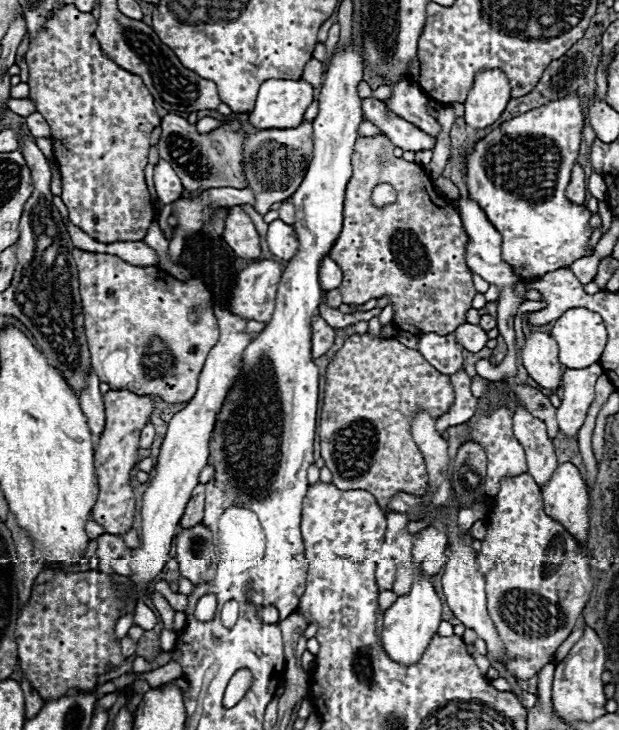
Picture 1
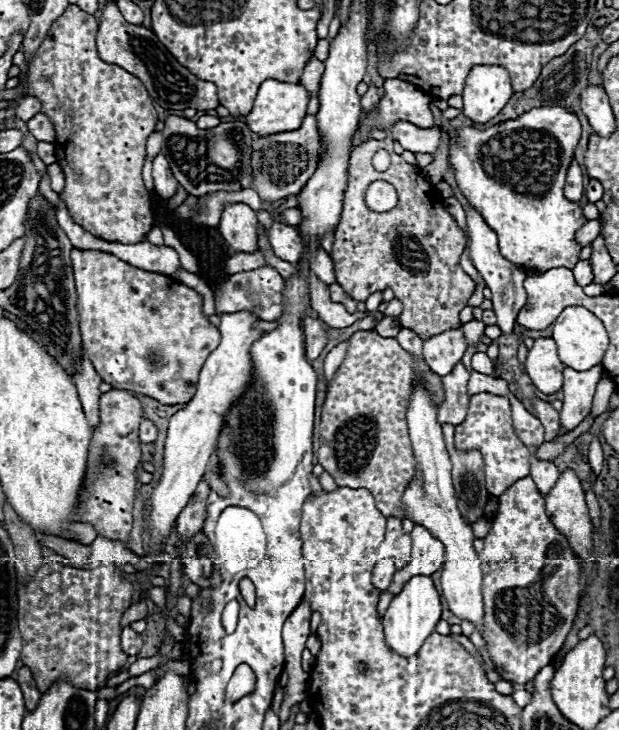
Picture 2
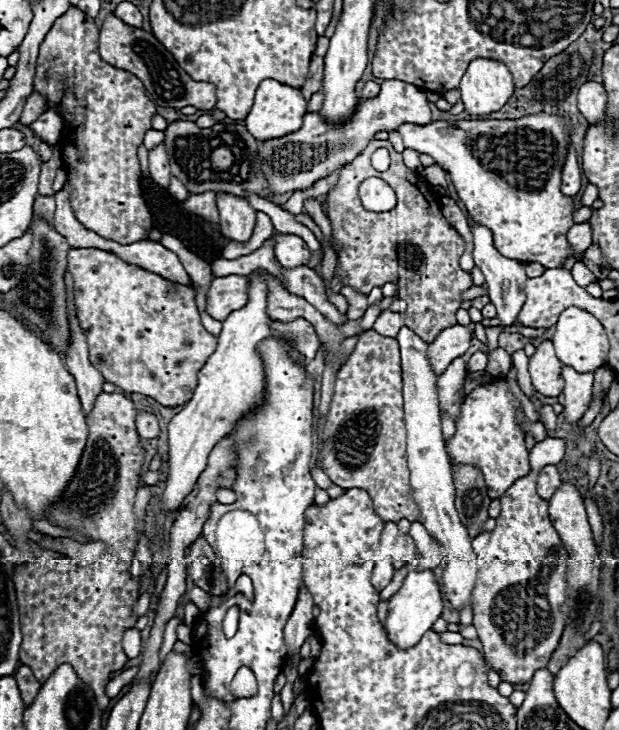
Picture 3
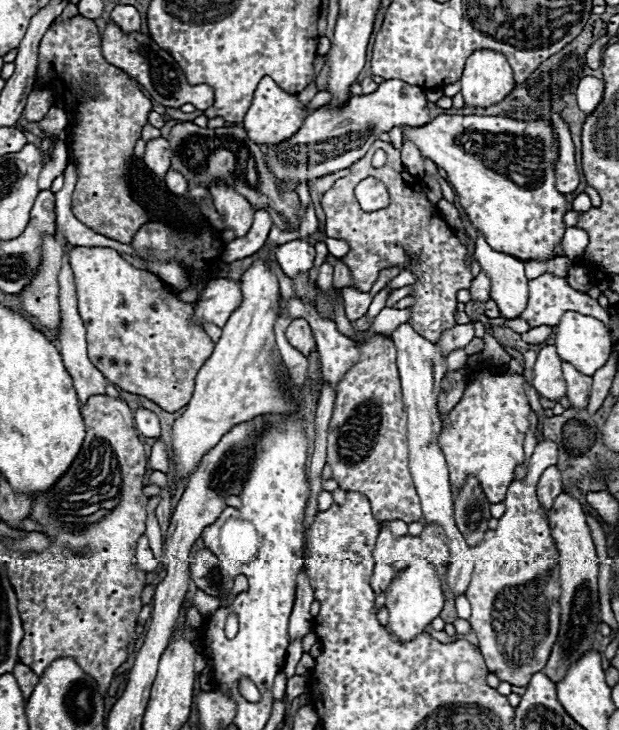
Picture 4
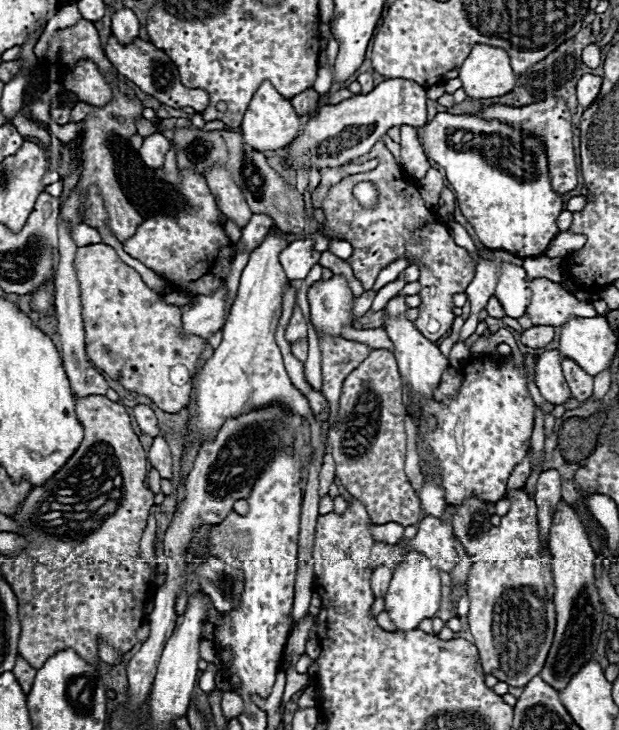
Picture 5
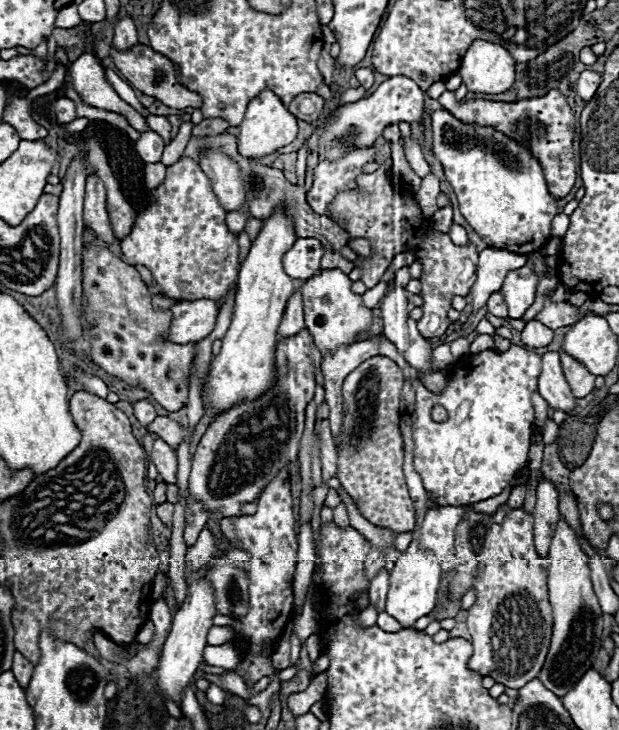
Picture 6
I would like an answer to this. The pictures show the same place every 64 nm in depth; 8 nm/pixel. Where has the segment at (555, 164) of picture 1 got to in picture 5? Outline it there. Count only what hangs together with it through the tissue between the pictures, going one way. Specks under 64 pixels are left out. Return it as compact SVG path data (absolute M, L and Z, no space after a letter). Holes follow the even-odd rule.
M438 112L426 126L422 126L422 130L418 130L418 134L426 154L434 162L444 166L446 178L456 192L456 200L462 214L472 224L480 242L486 248L506 250L518 258L542 256L546 252L548 244L558 234L556 218L562 212L562 196L550 188L548 160L538 138L518 132L508 124L496 120L486 122L478 116L468 116L468 114L458 116L448 112Z

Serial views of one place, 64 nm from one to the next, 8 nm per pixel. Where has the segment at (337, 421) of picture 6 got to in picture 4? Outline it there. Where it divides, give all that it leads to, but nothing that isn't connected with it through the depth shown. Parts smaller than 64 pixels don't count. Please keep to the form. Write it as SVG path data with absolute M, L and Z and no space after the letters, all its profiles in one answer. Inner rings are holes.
M292 298L290 302L280 300L280 314L284 310L288 310L292 318L304 318L310 322L316 338L316 348L320 352L322 380L328 386L336 388L342 376L360 360L360 344L340 334L332 320L322 320L314 312L314 306L304 306L300 298Z

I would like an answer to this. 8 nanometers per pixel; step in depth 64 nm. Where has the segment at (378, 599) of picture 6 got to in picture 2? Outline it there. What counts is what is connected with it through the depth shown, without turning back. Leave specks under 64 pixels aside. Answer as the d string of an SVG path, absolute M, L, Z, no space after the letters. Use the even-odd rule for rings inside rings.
M382 560L380 564L374 566L374 572L372 572L372 584L378 588L378 590L386 590L390 586L390 580L394 576L396 568L392 564L392 560Z

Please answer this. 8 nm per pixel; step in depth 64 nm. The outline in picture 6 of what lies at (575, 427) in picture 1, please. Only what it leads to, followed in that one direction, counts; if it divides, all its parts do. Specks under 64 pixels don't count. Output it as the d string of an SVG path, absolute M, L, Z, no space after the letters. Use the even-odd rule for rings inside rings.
M566 352L560 354L560 360L562 360L564 376L566 376L574 396L584 398L586 394L590 394L594 390L594 378L596 376L590 374L582 362L578 362L574 356L568 356Z

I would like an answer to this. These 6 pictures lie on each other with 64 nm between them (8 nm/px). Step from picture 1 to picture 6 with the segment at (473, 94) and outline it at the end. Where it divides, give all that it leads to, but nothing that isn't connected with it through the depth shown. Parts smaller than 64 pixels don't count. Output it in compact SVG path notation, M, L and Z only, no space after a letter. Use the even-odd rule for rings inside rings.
M474 40L464 54L458 72L468 90L498 94L514 84L514 58L500 44Z

